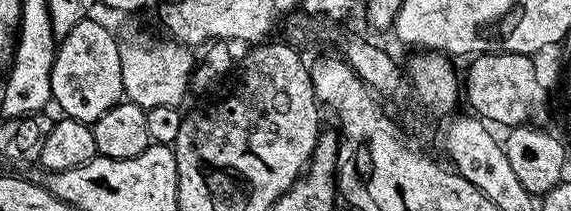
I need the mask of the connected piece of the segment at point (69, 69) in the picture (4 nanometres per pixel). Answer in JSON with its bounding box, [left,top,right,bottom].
[52,19,124,126]

